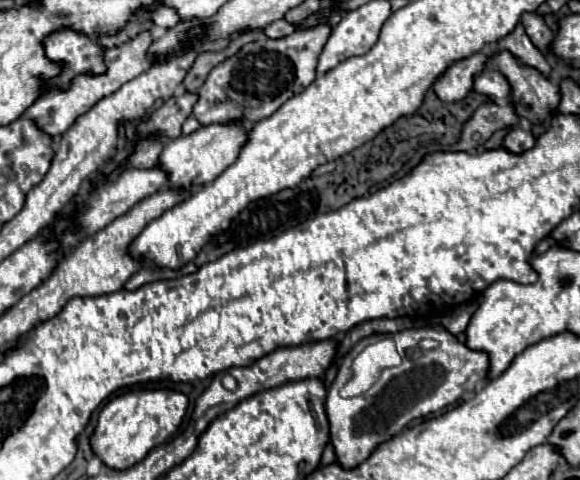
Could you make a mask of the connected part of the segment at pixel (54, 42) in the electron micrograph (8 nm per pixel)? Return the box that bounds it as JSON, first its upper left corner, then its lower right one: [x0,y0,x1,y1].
[42,29,106,91]

